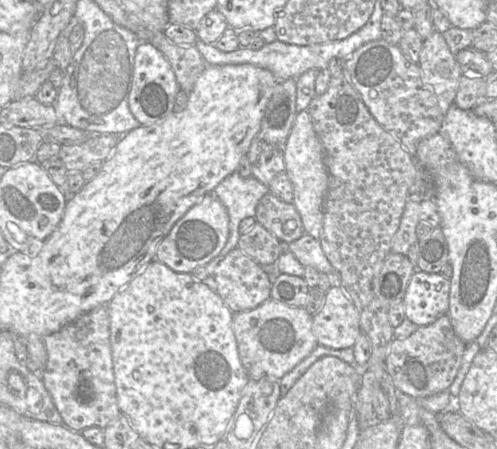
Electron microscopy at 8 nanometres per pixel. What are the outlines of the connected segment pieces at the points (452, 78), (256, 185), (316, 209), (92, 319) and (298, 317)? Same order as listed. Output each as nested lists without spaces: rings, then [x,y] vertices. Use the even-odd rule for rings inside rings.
[[[433,30],[423,40],[418,65],[424,82],[434,92],[439,108],[445,116],[454,104],[462,72],[441,32]]]
[[[235,171],[222,180],[213,190],[229,215],[230,234],[220,254],[205,265],[209,276],[213,276],[221,260],[234,248],[238,247],[240,238],[239,224],[247,217],[255,217],[260,199],[269,193],[268,186],[253,176],[243,178]]]
[[[307,110],[297,113],[288,136],[285,150],[285,173],[293,185],[293,204],[300,214],[305,232],[315,239],[319,239],[323,227],[328,173],[324,163],[324,150]]]
[[[103,305],[80,315],[60,329],[44,335],[43,339],[47,351],[47,363],[39,375],[63,420],[63,426],[74,432],[81,432],[92,426],[104,429],[114,422],[121,411],[117,402],[113,373],[108,306]]]
[[[272,298],[252,310],[234,314],[233,332],[249,379],[270,376],[280,380],[305,359],[318,346],[312,323],[313,315],[305,308],[291,307]]]

